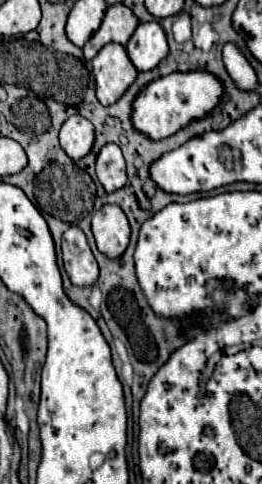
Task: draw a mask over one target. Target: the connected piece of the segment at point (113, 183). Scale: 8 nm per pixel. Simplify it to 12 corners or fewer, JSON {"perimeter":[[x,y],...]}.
{"perimeter":[[116,144],[96,158],[96,176],[106,192],[126,184],[126,166]]}

